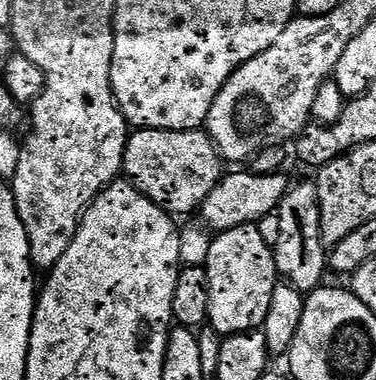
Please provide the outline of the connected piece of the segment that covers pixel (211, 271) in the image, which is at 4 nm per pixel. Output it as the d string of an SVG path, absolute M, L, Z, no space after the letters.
M252 224L222 230L212 240L205 268L209 279L207 319L210 328L220 338L262 330L269 315L269 305L273 303L273 291L281 278L274 248L261 239L258 227Z

